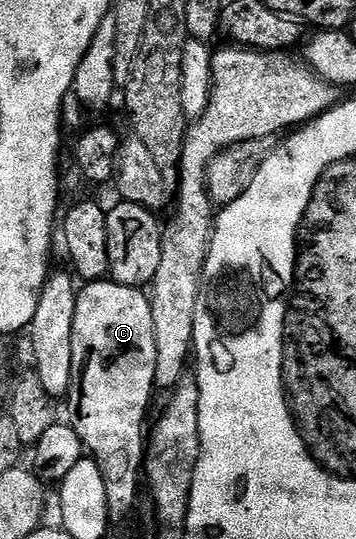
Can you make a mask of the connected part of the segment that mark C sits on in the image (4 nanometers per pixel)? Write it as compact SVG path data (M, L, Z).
M111 278L85 283L76 298L72 341L72 385L66 397L66 420L84 443L87 455L96 463L98 470L102 470L109 521L124 520L135 510L140 488L142 492L142 469L146 455L144 419L148 416L148 403L156 388L158 345L154 342L151 299L141 289L122 286Z

